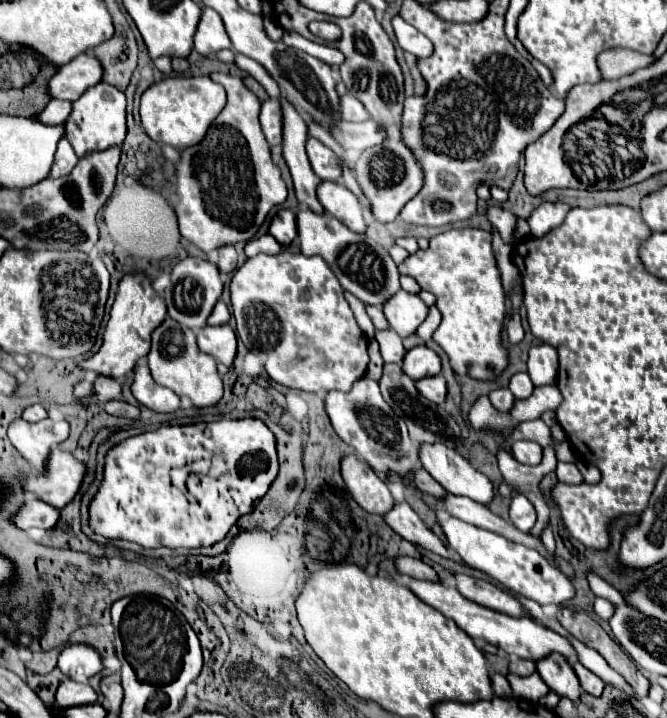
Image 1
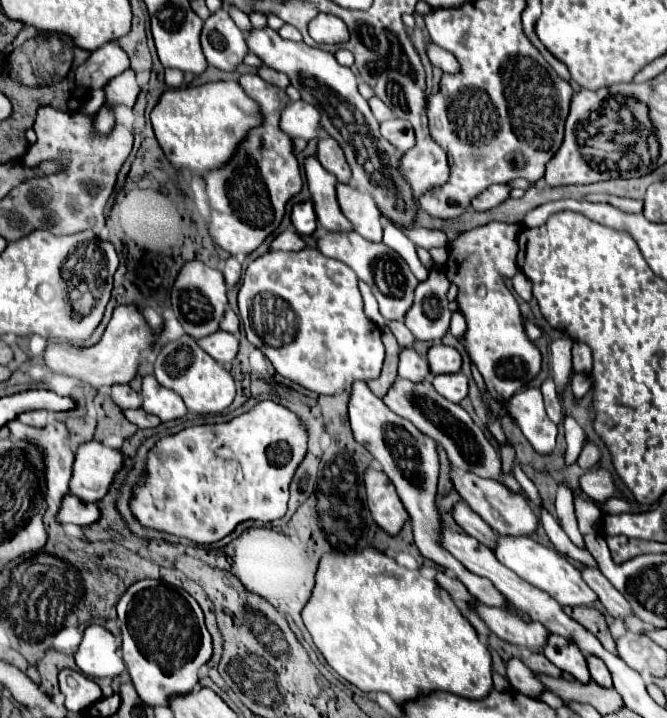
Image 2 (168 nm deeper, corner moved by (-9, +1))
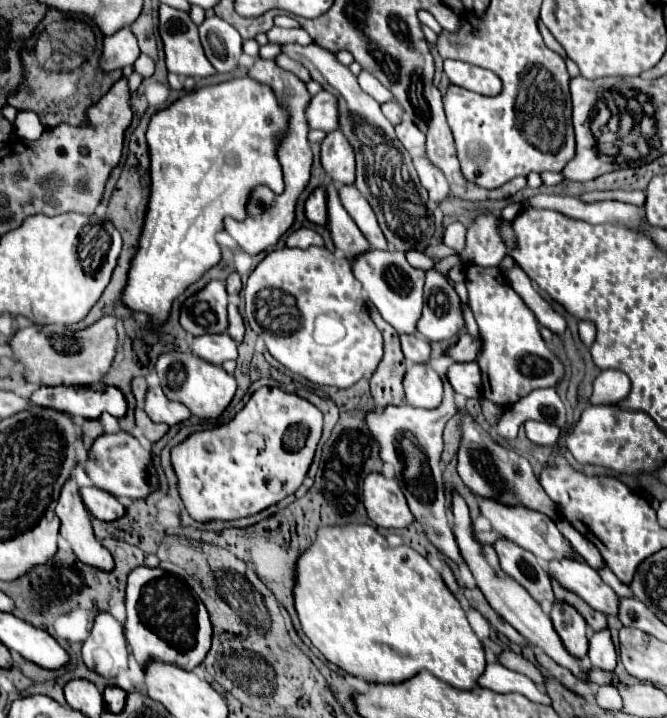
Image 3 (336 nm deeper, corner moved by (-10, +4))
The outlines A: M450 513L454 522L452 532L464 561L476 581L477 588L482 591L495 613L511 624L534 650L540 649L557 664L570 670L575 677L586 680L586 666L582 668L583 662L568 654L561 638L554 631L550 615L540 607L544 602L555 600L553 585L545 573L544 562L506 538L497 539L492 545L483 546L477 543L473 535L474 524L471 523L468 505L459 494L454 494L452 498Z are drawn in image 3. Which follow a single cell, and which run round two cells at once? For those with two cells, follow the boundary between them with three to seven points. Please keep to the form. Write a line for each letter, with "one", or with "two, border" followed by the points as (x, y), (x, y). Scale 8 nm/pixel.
A: two, border (492, 545), (500, 568), (517, 581), (539, 604)

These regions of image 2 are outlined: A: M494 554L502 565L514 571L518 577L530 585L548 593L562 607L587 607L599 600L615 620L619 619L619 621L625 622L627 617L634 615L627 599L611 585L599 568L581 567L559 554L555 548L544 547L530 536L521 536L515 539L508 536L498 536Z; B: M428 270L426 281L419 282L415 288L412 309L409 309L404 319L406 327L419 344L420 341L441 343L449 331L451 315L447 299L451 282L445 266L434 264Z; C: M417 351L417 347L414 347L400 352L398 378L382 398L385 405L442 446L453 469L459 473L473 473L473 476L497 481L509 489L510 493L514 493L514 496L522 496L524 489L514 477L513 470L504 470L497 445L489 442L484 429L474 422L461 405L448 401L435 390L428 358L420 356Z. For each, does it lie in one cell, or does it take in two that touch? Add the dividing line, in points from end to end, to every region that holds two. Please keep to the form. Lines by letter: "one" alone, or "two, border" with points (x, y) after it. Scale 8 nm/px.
A: two, border (581, 567), (583, 579), (598, 599)
B: one
C: two, border (398, 378), (405, 378), (414, 383), (420, 383), (427, 379), (431, 380)

